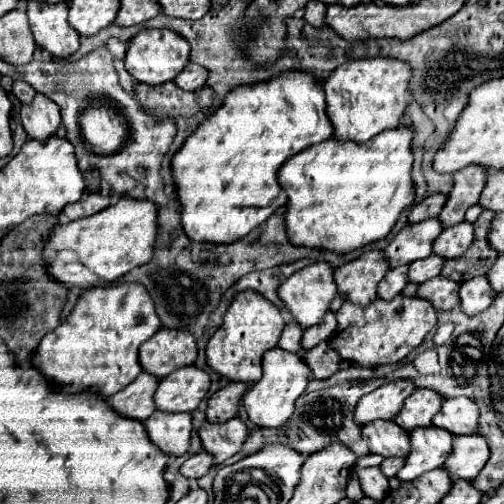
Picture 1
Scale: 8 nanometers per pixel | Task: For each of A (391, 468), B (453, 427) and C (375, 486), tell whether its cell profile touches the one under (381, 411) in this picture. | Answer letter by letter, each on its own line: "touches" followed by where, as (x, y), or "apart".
A: apart
B: apart
C: apart

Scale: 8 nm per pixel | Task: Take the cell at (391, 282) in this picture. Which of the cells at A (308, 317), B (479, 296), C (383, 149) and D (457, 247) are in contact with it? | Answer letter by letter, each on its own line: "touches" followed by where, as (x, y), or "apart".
A: apart
B: apart
C: apart
D: apart

